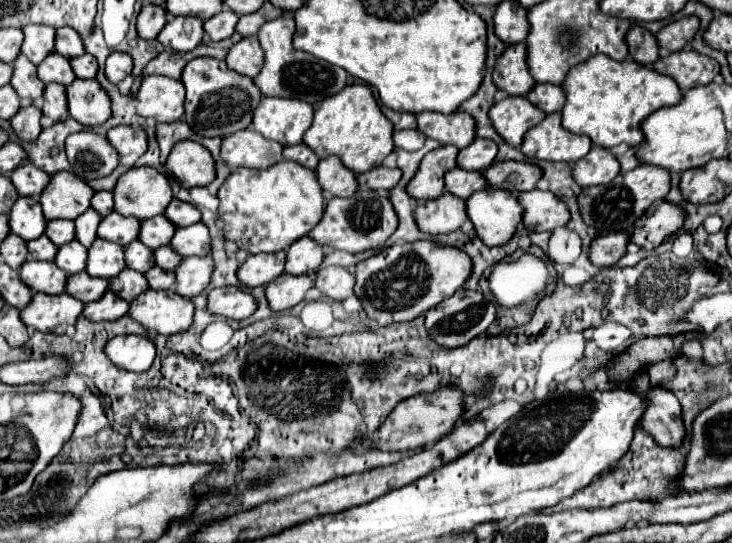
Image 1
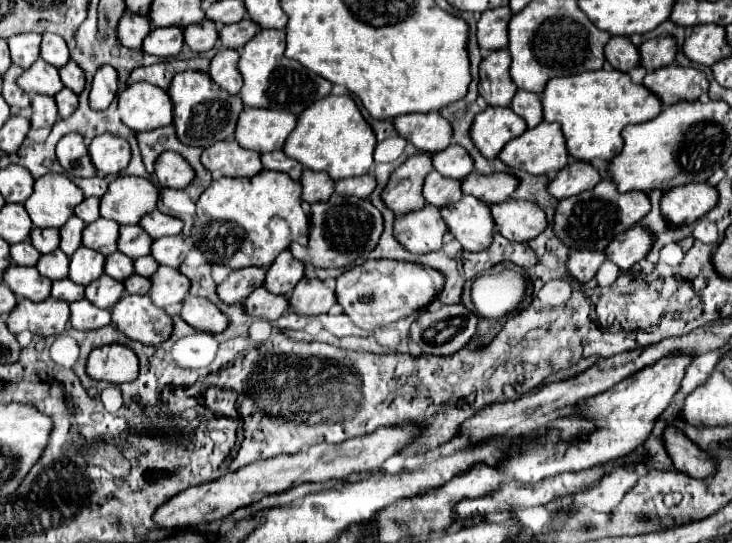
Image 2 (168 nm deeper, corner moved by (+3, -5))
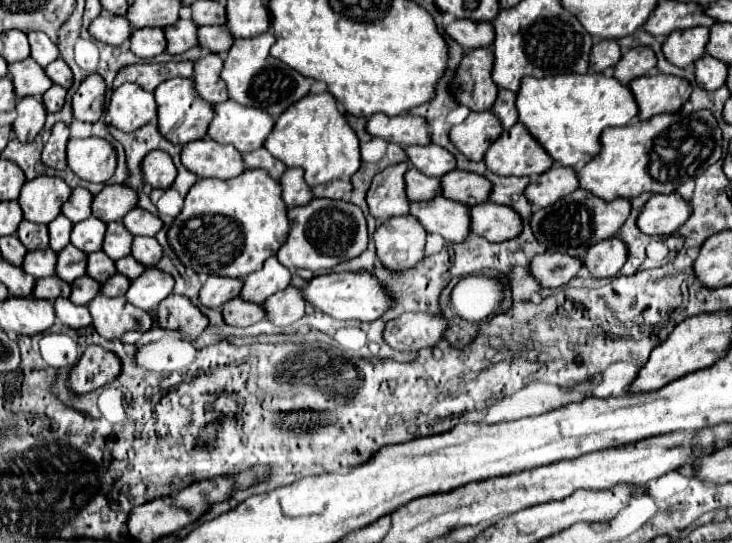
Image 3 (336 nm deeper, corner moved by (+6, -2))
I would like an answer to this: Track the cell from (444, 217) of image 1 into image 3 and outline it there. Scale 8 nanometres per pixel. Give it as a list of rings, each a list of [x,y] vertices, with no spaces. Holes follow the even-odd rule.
[[[412,214],[394,216],[374,232],[378,260],[394,272],[416,266],[424,258],[426,230]]]

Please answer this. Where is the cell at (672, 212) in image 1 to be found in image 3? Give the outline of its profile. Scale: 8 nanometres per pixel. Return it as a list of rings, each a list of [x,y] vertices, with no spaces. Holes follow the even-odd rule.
[[[614,236],[590,246],[584,266],[594,278],[610,278],[620,272],[626,258],[628,258],[626,244],[618,236]]]

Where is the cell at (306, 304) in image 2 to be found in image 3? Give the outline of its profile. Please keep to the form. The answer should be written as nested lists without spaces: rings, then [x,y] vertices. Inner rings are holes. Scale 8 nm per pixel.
[[[288,286],[286,290],[272,294],[266,300],[266,318],[274,324],[274,326],[290,326],[294,322],[298,322],[300,318],[304,318],[306,314],[306,298],[302,296],[302,290],[296,286]]]

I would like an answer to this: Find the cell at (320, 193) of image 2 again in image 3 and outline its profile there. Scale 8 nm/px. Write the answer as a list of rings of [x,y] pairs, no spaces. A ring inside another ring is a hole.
[[[288,168],[286,174],[280,178],[282,184],[282,198],[288,208],[304,206],[312,202],[312,188],[304,180],[304,170],[298,168]]]

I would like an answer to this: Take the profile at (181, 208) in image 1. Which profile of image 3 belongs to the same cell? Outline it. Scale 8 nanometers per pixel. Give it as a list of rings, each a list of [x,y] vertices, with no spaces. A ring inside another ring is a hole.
[[[142,208],[130,210],[122,222],[134,236],[156,236],[164,226],[156,214]]]

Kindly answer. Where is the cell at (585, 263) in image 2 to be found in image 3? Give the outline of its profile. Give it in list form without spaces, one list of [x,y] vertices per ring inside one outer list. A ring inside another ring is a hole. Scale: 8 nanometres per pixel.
[[[560,252],[540,254],[530,264],[532,276],[540,282],[542,288],[550,288],[550,290],[568,284],[580,272],[580,268],[582,268],[580,258],[570,254],[560,254]]]

